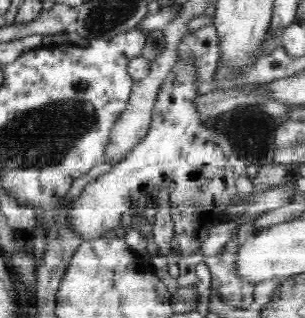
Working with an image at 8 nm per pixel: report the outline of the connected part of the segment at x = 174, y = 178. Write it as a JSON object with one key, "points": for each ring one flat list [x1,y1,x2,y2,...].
{"points":[[178,58,171,69,172,72,168,74,158,92,157,104,153,108,153,124,148,134,110,172,90,181,81,195,72,202,66,219,70,229,80,233,80,243,98,237,107,229,116,229,118,220,127,216,128,209,135,206,136,200,144,195,152,196,158,186,169,191,175,241,180,253,198,253,200,244,208,238,212,225,229,222,226,210,230,206,234,206,240,200,246,200,248,205,254,202,254,184,246,176,246,164,240,158,236,158,230,142,222,134,214,130,210,132,202,126,200,113,195,107,195,98,200,94,196,91,196,81,199,78,195,74,193,58]]}

